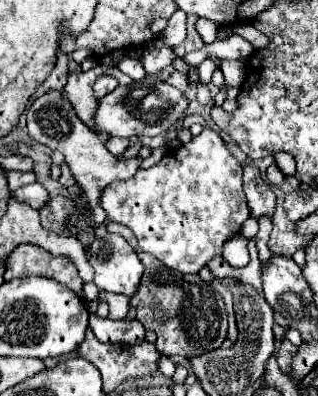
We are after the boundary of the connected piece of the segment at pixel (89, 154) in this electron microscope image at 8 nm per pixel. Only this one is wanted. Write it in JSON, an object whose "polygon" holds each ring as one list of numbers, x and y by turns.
{"polygon":[[49,91,33,101,33,105,27,111,27,129,33,141,43,143,51,151,61,151,65,155,65,161,69,163,77,185,83,189,85,199,95,213,95,223,97,225,105,223,107,215,103,213,103,207,99,205,103,189,111,185,111,181,125,181,133,177,141,165,141,159,133,157,127,161,119,161,115,155,107,153,107,147,99,141,99,137,91,133,87,125,83,125,83,121,79,121,71,103,63,97,63,93,57,93,57,91]]}

